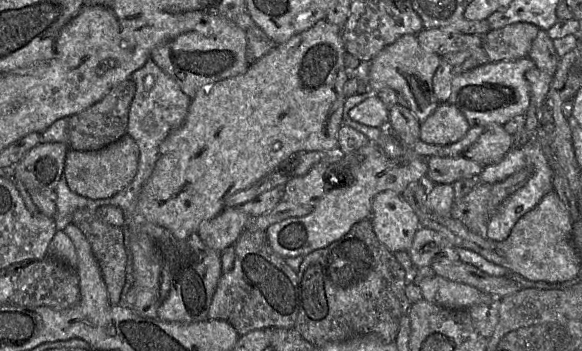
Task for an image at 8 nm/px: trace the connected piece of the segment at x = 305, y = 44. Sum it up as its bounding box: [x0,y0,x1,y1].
[125,19,349,318]

